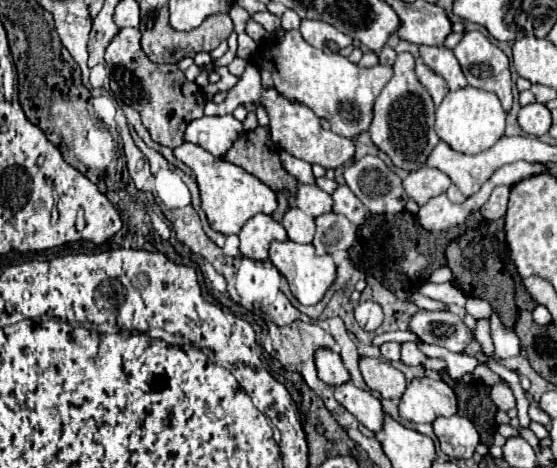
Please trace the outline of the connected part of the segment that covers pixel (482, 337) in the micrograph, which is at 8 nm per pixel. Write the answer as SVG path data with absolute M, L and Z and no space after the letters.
M476 319L476 341L482 345L482 349L488 357L494 357L494 345L492 345L490 327L488 327L486 319Z

